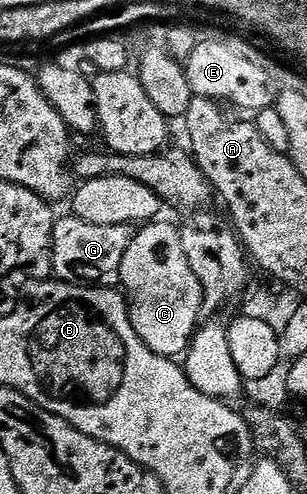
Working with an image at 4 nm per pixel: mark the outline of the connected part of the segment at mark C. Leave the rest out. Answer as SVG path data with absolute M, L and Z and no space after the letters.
M165 219L145 223L134 232L131 247L123 255L121 285L129 302L133 330L151 351L177 359L188 349L195 332L193 313L203 309L203 290L183 255L181 229L168 225Z

